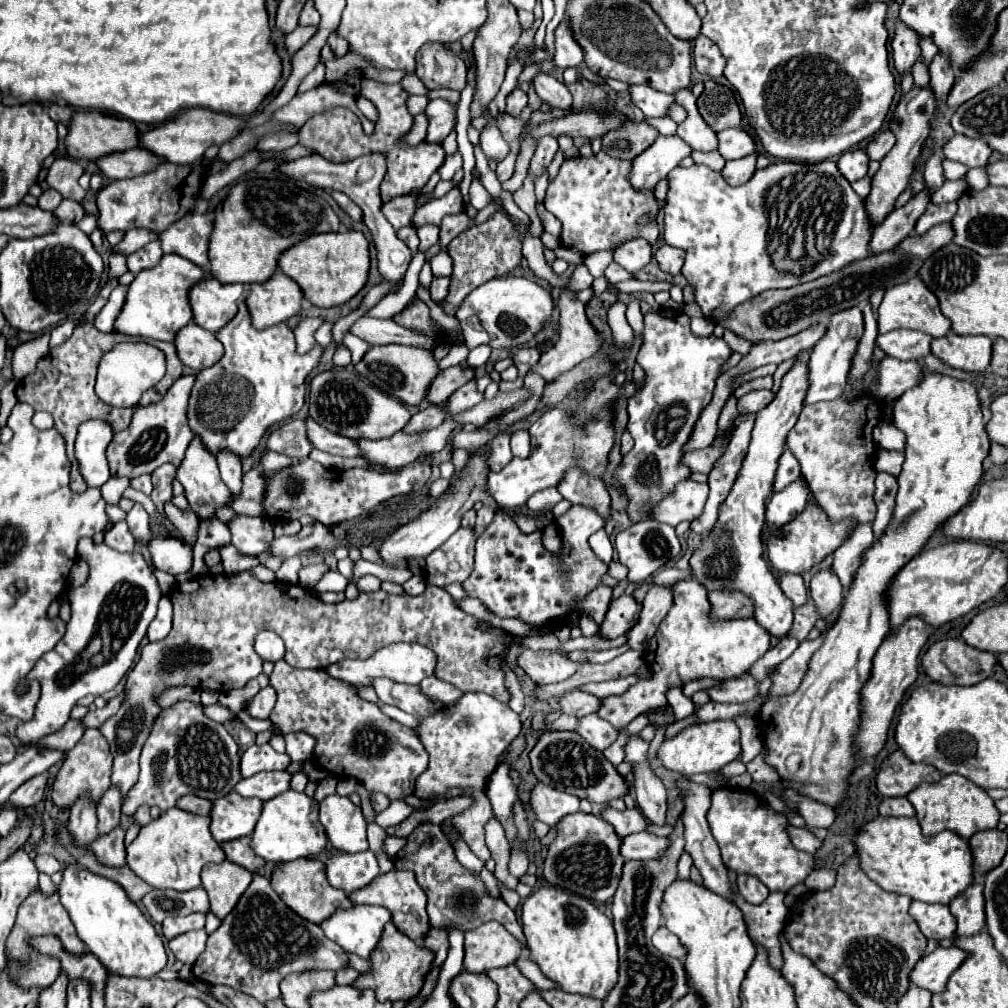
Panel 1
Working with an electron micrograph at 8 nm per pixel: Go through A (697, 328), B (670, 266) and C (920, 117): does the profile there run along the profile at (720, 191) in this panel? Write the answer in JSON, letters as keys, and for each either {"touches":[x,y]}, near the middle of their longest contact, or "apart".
{"A":{"touches":[709,318]},"B":{"touches":[679,248]},"C":{"touches":[867,214]}}

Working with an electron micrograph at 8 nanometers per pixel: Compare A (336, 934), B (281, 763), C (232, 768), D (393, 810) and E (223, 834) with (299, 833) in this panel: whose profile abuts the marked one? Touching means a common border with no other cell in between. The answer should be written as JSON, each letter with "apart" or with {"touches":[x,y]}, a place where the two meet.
{"A":"apart","B":"apart","C":"apart","D":"apart","E":{"touches":[258,819]}}

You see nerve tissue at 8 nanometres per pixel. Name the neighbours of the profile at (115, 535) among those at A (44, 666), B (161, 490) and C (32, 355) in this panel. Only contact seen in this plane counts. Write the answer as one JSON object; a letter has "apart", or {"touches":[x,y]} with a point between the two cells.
{"A":{"touches":[119,550]},"B":"apart","C":"apart"}

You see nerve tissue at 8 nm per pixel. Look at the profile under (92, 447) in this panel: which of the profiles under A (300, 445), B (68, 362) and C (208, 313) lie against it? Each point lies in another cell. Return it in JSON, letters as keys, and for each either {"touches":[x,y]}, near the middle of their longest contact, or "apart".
{"A":"apart","B":{"touches":[74,445]},"C":"apart"}

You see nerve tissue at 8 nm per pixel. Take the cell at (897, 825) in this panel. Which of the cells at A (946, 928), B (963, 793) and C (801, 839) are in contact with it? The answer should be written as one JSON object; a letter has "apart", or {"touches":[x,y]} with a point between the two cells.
{"A":{"touches":[930,902]},"B":{"touches":[938,832]},"C":"apart"}

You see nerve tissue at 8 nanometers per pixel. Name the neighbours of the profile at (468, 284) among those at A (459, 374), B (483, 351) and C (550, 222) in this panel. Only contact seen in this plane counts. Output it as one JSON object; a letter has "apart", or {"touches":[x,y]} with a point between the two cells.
{"A":"apart","B":"apart","C":"apart"}

